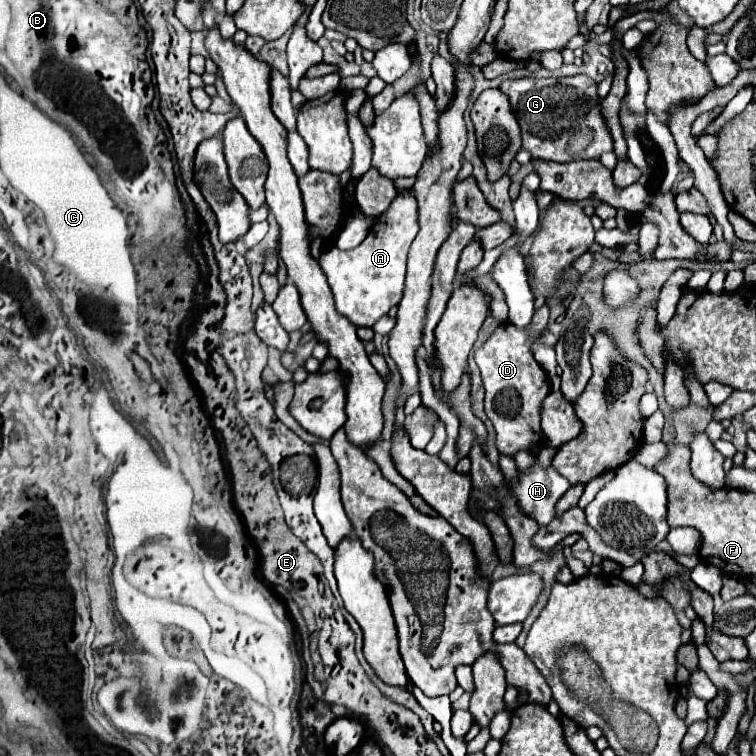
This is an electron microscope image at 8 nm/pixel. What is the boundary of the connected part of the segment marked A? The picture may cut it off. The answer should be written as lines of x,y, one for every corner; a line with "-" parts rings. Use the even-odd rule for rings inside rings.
398,189
398,197
392,201
390,209
378,217
366,237
366,241
362,241
362,245
358,245
356,249
350,251
342,251
338,247
332,247
330,251
326,251
320,257
320,267
330,283
330,289
334,293
334,301
336,301
336,309
348,317
354,325
358,327
372,327
382,315
386,315
394,305
400,303
402,293
404,293
404,273
406,273
406,257
408,257
408,249
410,243
414,241
418,233
418,203
414,197
412,189

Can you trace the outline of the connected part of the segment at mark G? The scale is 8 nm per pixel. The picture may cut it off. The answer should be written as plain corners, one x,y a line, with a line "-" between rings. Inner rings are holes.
586,75
560,77
560,79
510,79
498,87
508,95
512,111
522,127
524,149
534,159
570,163
572,159
598,159
604,151
612,151
612,135
602,119
596,83
-
584,133
588,145
584,147
-
568,151
580,151
568,153

